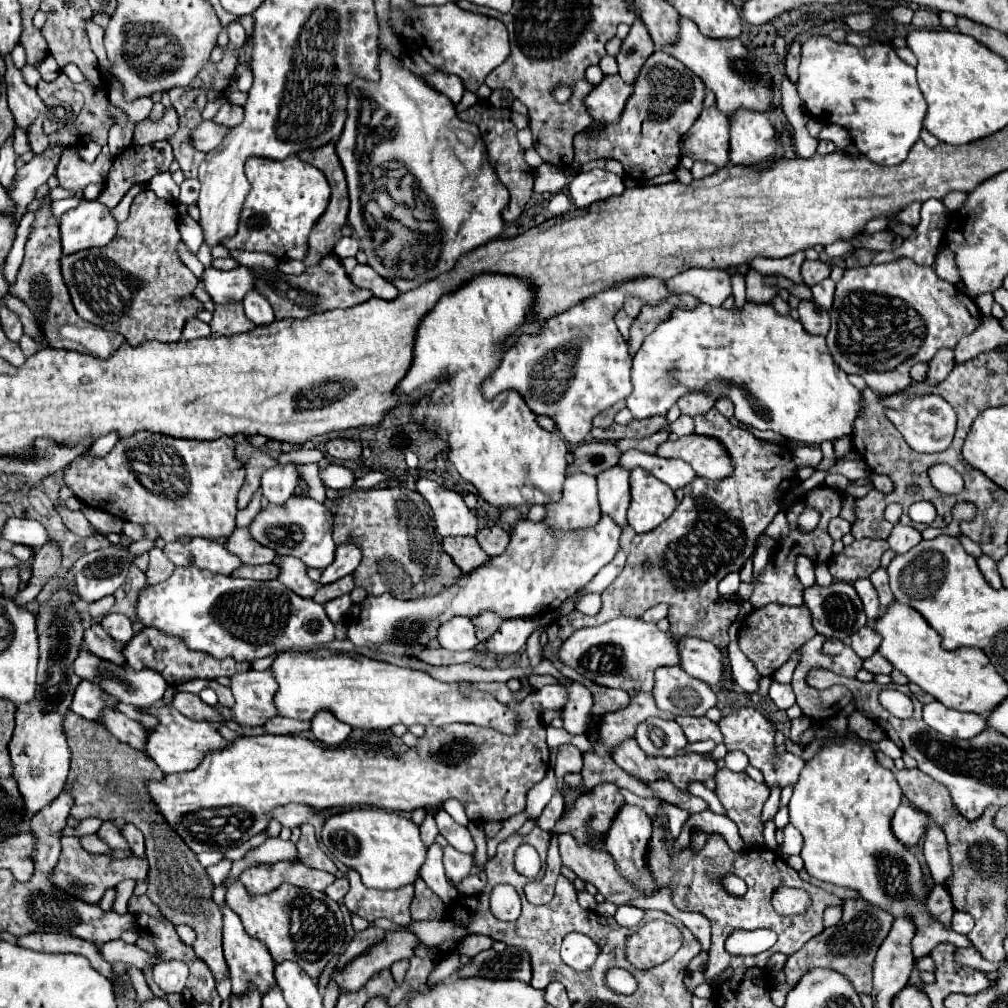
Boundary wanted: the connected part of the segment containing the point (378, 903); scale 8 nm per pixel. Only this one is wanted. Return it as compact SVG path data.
M355 870L347 872L347 880L351 888L343 902L351 914L365 918L369 924L373 924L377 918L389 918L399 926L407 926L411 922L409 904L413 898L413 884L397 888L395 892L375 890L367 888Z

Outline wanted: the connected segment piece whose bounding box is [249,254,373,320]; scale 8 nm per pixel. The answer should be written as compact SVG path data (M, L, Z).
M337 254L323 258L319 262L319 266L307 268L305 274L301 274L301 276L287 276L277 270L267 270L267 268L259 268L259 266L249 266L249 268L251 268L251 272L255 272L253 288L259 294L267 296L271 308L275 310L277 320L283 320L283 318L305 320L313 314L323 314L323 312L329 312L335 308L351 308L351 306L363 304L373 296L369 290L361 290L349 280L345 268L341 266L341 258Z

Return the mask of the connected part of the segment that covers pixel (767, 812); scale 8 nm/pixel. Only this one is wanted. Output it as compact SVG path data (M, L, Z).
M771 788L771 796L765 802L765 808L763 808L763 814L761 814L761 824L773 820L773 816L777 814L777 810L779 810L779 794L781 794L779 788Z

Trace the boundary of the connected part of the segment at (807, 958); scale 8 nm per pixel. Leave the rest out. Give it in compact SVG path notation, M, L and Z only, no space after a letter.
M845 900L845 910L843 910L841 922L833 928L823 930L821 934L811 938L799 952L789 956L789 960L783 968L783 972L787 976L787 984L795 986L801 980L801 976L811 968L831 968L831 970L847 976L847 980L851 980L855 992L869 994L871 986L873 986L873 980L871 980L873 960L875 960L875 954L877 954L881 942L885 940L891 924L893 924L893 916L887 910L875 908L873 904L867 904L865 900Z

